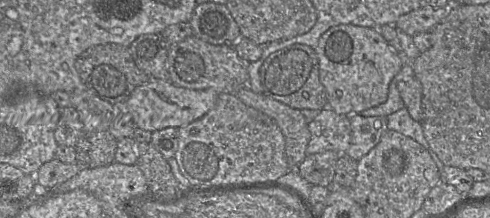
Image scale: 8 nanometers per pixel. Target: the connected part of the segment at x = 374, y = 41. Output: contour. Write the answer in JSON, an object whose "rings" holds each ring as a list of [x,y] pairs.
{"rings":[[[356,25],[330,28],[315,49],[319,59],[320,79],[328,94],[328,108],[340,115],[356,115],[385,103],[390,83],[406,61],[395,52],[379,29]]]}

